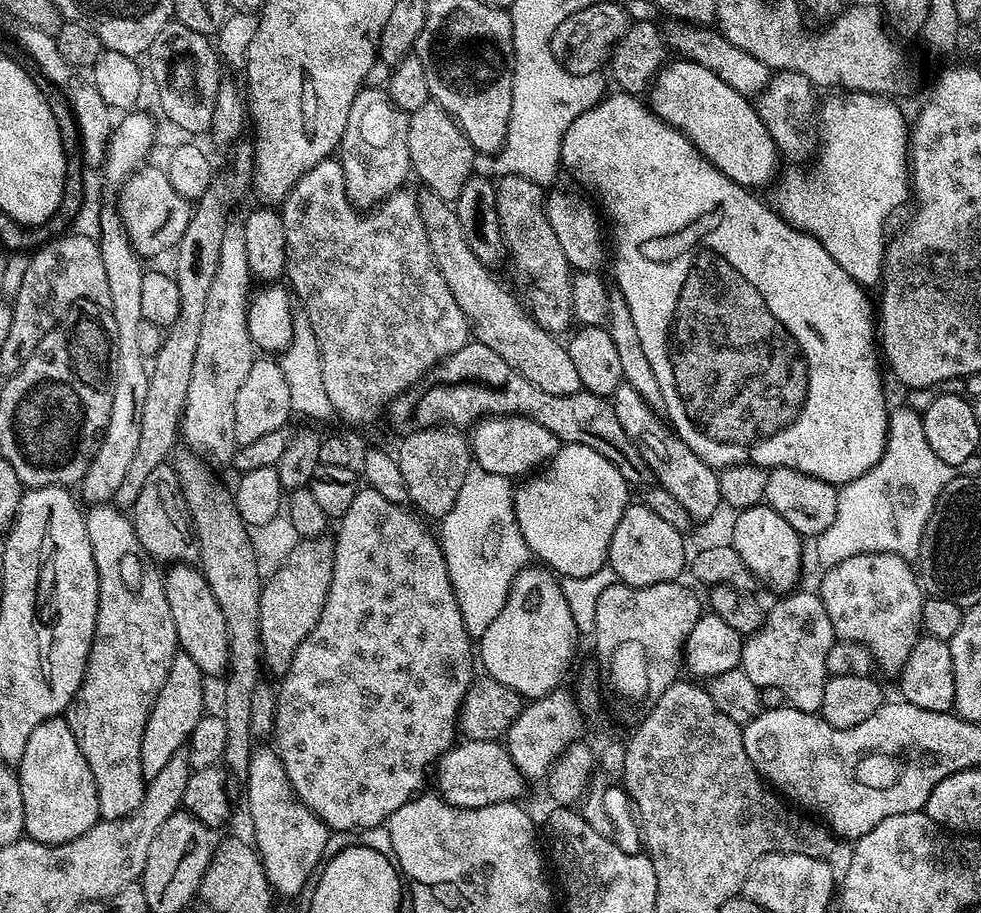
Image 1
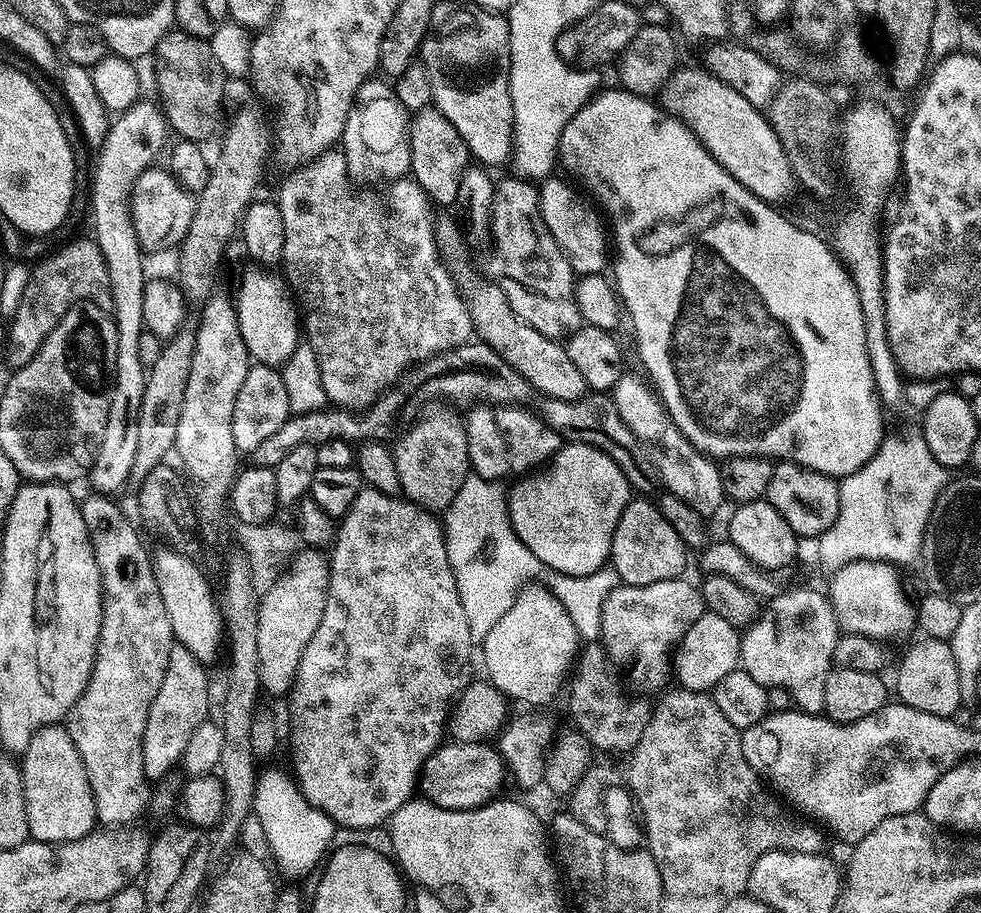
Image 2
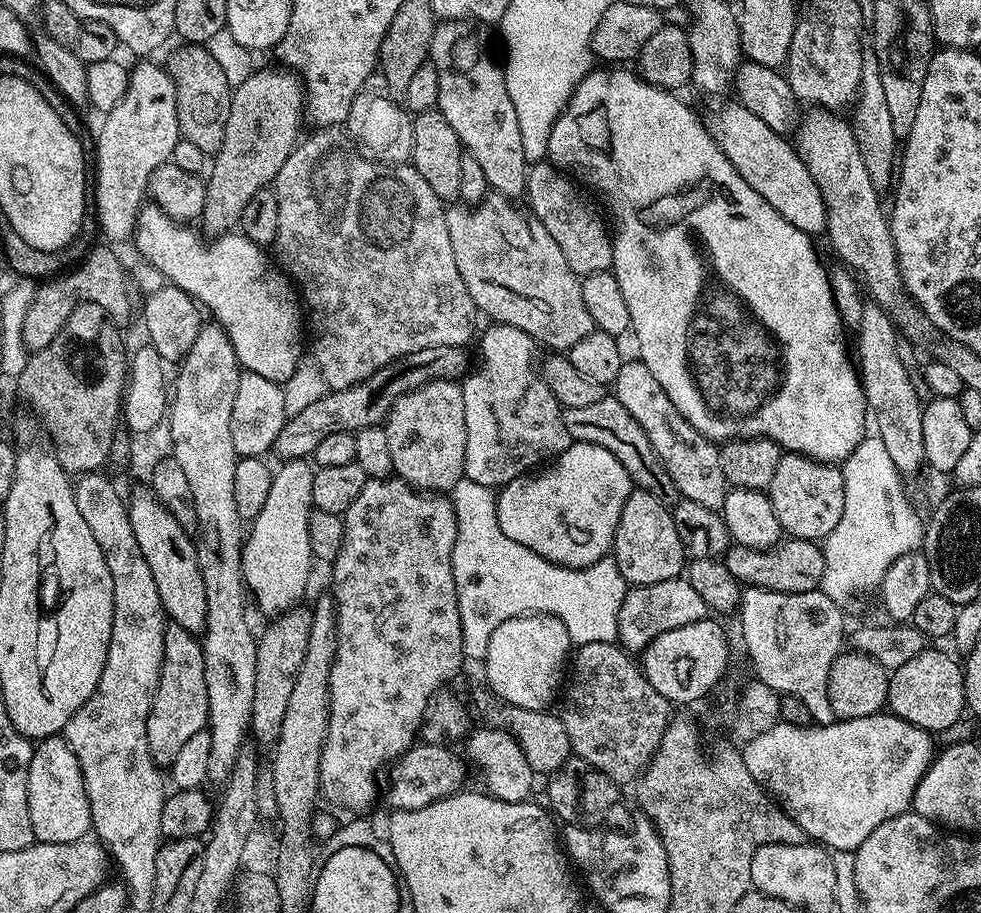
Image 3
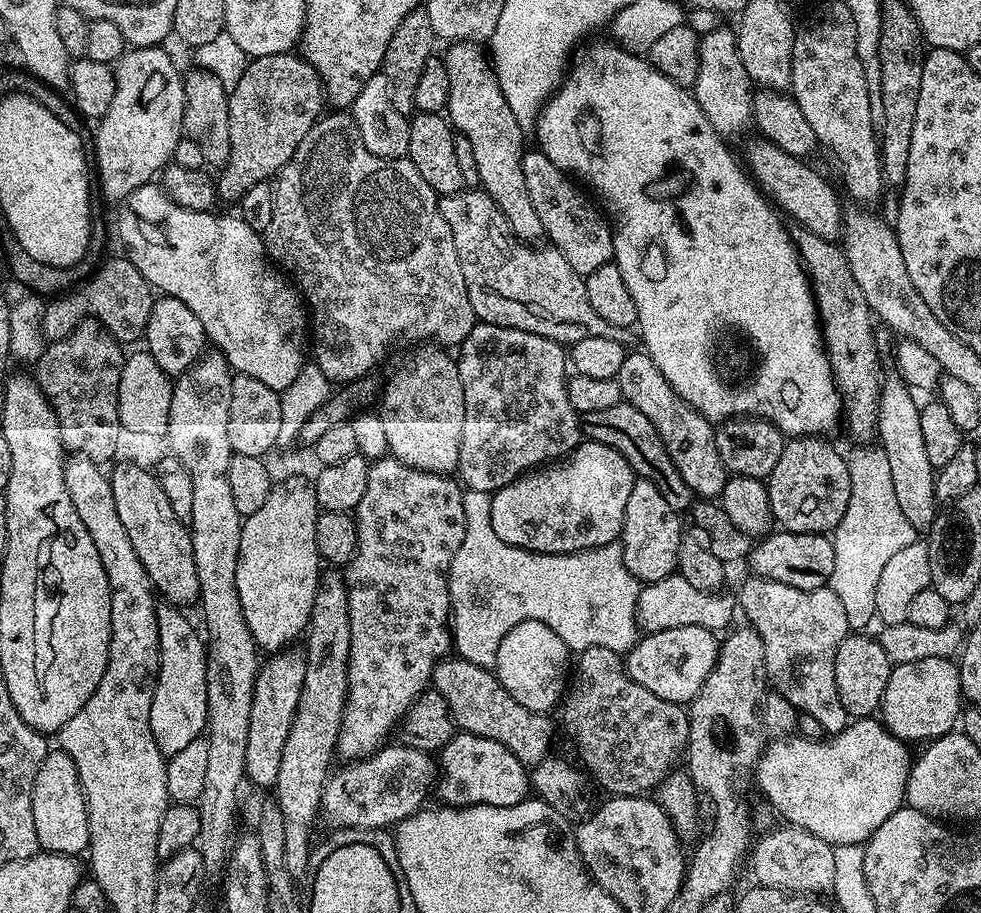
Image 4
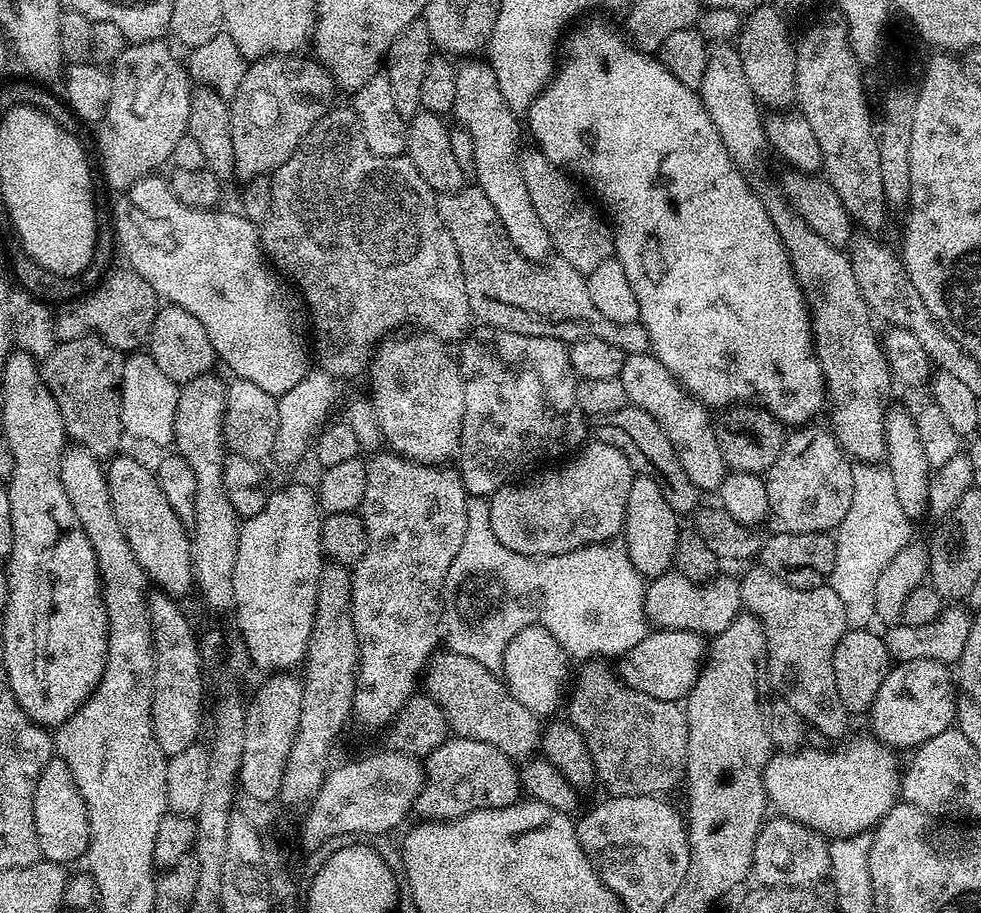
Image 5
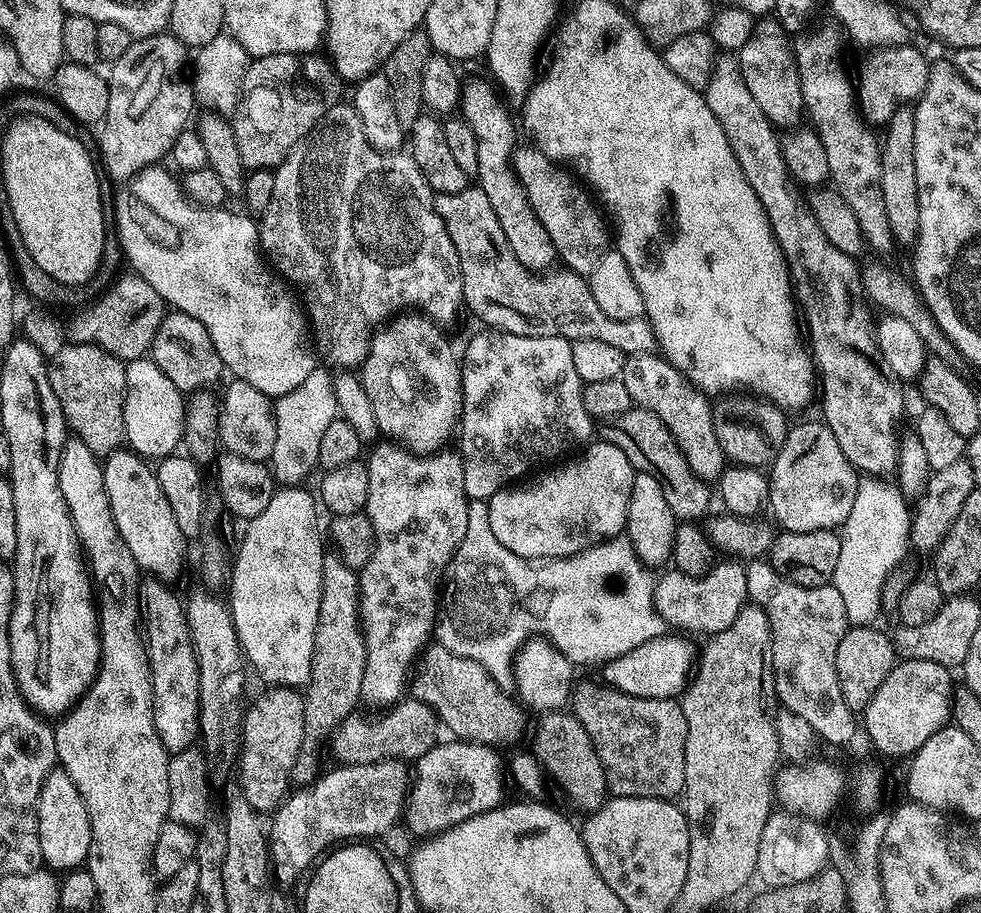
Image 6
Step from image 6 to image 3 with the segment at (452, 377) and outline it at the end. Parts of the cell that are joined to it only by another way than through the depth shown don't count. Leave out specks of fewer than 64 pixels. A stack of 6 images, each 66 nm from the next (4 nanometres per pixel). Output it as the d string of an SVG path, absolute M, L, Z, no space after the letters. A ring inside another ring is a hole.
M439 378L407 392L388 411L383 429L389 438L393 473L413 488L425 494L448 494L459 480L465 479L466 406L462 406L462 387L457 381Z

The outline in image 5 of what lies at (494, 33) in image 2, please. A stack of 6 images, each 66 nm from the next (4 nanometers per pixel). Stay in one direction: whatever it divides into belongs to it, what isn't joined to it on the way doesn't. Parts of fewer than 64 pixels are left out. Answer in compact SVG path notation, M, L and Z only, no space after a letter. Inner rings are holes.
M468 58L464 65L459 65L456 68L456 81L454 82L454 106L452 107L452 112L454 116L457 116L459 127L470 130L470 138L474 138L474 162L476 163L476 175L474 177L475 183L482 190L482 194L486 194L486 198L490 198L490 206L494 206L494 210L498 210L498 218L502 222L502 226L506 230L506 234L510 238L510 242L515 246L522 255L528 260L534 260L537 262L543 262L549 259L550 253L553 251L552 240L548 237L548 231L546 226L542 222L542 218L538 218L538 210L534 210L534 202L530 198L530 190L526 186L526 182L522 178L522 170L520 169L520 161L518 159L518 153L521 151L522 145L520 145L520 128L522 132L522 124L518 121L517 113L512 112L508 109L508 103L502 98L502 90L498 90L498 78L494 74L492 65L485 62L483 59L476 60L480 58Z

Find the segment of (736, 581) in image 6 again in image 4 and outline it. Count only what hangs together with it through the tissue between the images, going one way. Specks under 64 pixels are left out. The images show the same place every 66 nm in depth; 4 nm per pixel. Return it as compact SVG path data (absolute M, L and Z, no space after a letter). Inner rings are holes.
M673 574L641 587L636 603L636 627L641 633L661 632L678 626L702 626L713 630L727 629L733 623L734 600L725 594L694 590L686 578Z

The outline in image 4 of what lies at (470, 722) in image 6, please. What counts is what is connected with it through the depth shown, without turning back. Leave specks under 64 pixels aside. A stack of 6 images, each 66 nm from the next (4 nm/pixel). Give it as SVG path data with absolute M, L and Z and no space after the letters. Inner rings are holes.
M445 658L432 671L431 687L448 704L455 727L482 738L501 740L525 766L540 764L550 756L552 724L549 717L526 710L500 685L495 671L479 668L469 660Z

